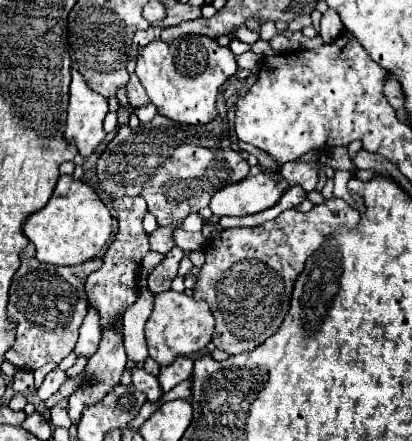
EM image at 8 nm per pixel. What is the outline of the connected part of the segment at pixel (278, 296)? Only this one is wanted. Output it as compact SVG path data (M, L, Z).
M331 197L307 213L287 209L275 221L267 221L259 227L225 229L209 241L205 249L207 261L193 287L193 299L205 301L215 317L215 347L237 355L253 351L271 337L289 311L293 283L303 271L307 257L319 249L339 225L357 227L357 223L359 211L343 199Z

